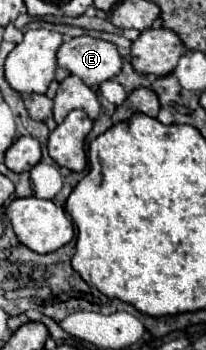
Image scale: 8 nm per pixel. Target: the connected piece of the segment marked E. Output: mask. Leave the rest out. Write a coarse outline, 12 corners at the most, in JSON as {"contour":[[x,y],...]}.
{"contour":[[67,39],[59,67],[99,87],[121,71],[117,45]]}

